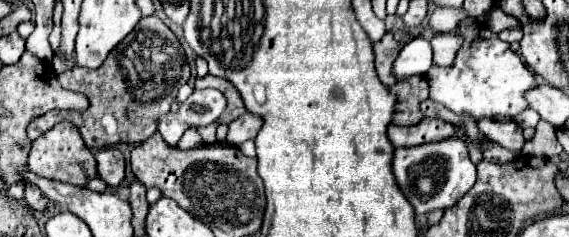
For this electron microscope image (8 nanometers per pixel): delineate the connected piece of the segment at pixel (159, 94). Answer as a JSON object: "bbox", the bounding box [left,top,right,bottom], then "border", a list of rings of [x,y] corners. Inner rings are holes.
{"bbox":[28,16,190,150],"border":[[[144,16],[136,24],[136,30],[132,30],[132,34],[128,34],[128,38],[124,38],[124,42],[120,42],[108,54],[100,68],[88,70],[74,66],[58,76],[60,86],[80,92],[88,98],[88,110],[52,110],[32,120],[32,124],[28,126],[28,138],[36,140],[60,120],[68,120],[78,126],[82,140],[90,150],[100,150],[104,146],[120,142],[140,144],[158,130],[156,118],[170,110],[172,102],[176,100],[178,88],[186,84],[188,78],[190,68],[186,54],[174,32],[158,16]],[[118,64],[122,64],[122,68]]]}

